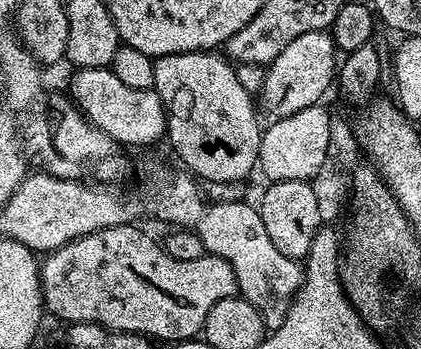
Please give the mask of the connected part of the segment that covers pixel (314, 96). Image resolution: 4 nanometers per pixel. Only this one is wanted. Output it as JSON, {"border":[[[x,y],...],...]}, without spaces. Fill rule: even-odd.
{"border":[[[330,31],[310,32],[301,34],[301,38],[293,38],[277,58],[273,58],[266,65],[258,99],[263,99],[267,108],[275,111],[276,117],[297,114],[297,110],[305,110],[309,106],[320,103],[323,95],[333,88],[333,81],[337,76],[337,49],[335,39]],[[263,88],[263,89],[262,89]]]}

